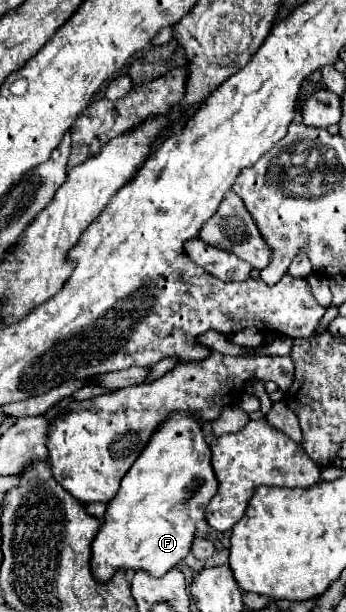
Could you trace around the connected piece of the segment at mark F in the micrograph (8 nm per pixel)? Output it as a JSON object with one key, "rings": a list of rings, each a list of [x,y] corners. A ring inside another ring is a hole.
{"rings":[[[170,415],[152,435],[150,443],[134,461],[130,471],[122,477],[116,499],[108,503],[104,523],[92,541],[90,569],[94,579],[98,583],[110,581],[118,571],[146,571],[152,577],[166,575],[190,553],[196,523],[204,519],[204,509],[216,491],[218,481],[210,465],[210,447],[204,441],[202,425],[190,415]]]}

